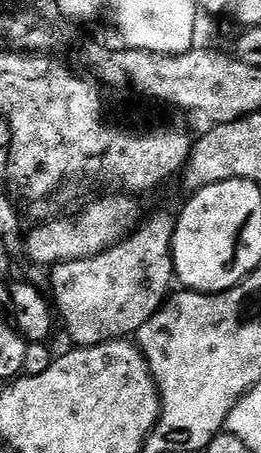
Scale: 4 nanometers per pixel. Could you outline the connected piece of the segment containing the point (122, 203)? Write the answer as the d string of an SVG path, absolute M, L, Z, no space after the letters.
M115 192L115 197L104 197L87 209L79 211L67 221L52 221L48 225L38 225L25 234L25 256L33 264L53 267L64 261L79 261L100 255L112 246L126 240L140 224L138 205L133 196L125 192Z

